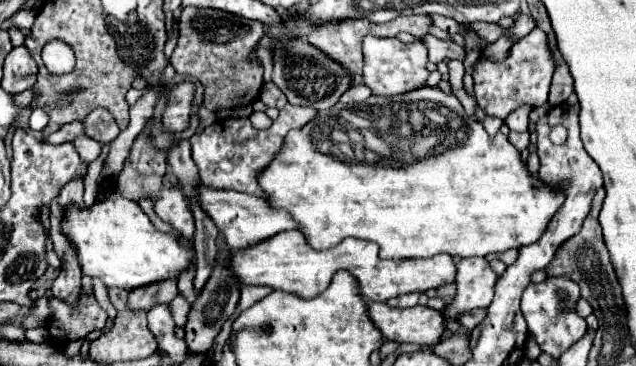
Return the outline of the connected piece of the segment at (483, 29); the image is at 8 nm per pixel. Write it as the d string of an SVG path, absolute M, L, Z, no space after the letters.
M474 23L474 25L470 25L480 37L484 37L488 43L494 43L496 39L500 39L500 37L504 37L504 33L506 33L506 29L504 27L500 27L500 25L488 25L488 23Z

